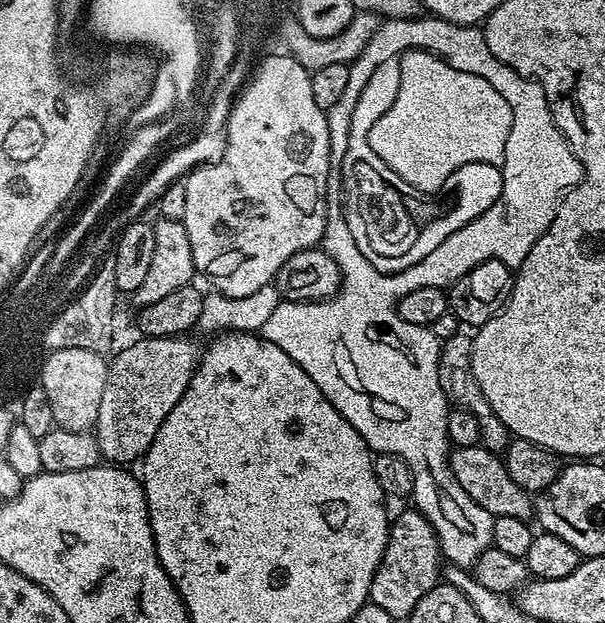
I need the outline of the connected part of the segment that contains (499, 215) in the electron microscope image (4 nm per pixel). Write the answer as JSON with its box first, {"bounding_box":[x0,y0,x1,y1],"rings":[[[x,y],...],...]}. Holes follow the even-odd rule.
{"bounding_box":[260,18,582,570],"rings":[[[415,18],[412,20],[391,20],[379,23],[378,29],[372,34],[372,38],[368,42],[368,46],[364,46],[364,50],[356,57],[354,63],[350,65],[350,73],[348,74],[348,86],[344,90],[340,102],[336,102],[336,106],[332,106],[327,115],[328,130],[330,131],[330,173],[328,174],[328,182],[326,183],[326,225],[324,226],[324,234],[322,235],[321,247],[336,262],[336,266],[340,266],[340,274],[342,275],[342,287],[339,288],[335,296],[329,300],[282,300],[276,306],[276,310],[272,310],[272,315],[268,317],[268,322],[264,322],[264,326],[260,330],[263,340],[272,342],[276,346],[280,346],[280,350],[284,350],[284,354],[288,354],[288,358],[292,358],[292,362],[296,362],[300,366],[300,370],[304,370],[304,374],[308,374],[308,378],[312,378],[312,382],[316,382],[316,386],[320,386],[320,390],[324,394],[324,398],[328,398],[328,402],[332,402],[332,406],[336,406],[336,410],[348,422],[352,422],[354,429],[360,434],[360,438],[364,438],[364,442],[369,446],[371,453],[381,454],[384,456],[398,456],[404,462],[408,462],[408,466],[414,475],[414,494],[412,497],[413,507],[417,511],[422,512],[428,522],[436,530],[438,535],[438,544],[442,547],[443,557],[451,565],[467,570],[473,569],[474,565],[482,559],[482,555],[492,547],[494,538],[492,534],[492,526],[494,518],[492,514],[488,514],[488,510],[484,510],[482,504],[472,502],[472,498],[468,498],[468,494],[464,494],[464,486],[460,486],[460,482],[456,482],[456,478],[450,469],[450,454],[452,445],[449,438],[448,422],[452,408],[448,403],[446,391],[440,386],[440,378],[438,377],[438,349],[440,341],[429,327],[420,325],[409,325],[408,322],[402,321],[398,316],[398,302],[406,294],[411,294],[412,290],[419,290],[420,287],[438,287],[449,289],[451,284],[455,284],[460,278],[464,278],[464,274],[468,274],[468,270],[472,270],[476,266],[480,266],[480,262],[485,260],[503,260],[511,270],[516,270],[524,262],[524,258],[528,258],[528,250],[532,250],[532,246],[536,246],[536,242],[548,230],[548,226],[552,222],[552,218],[556,214],[558,205],[562,203],[563,196],[582,180],[582,163],[578,161],[577,154],[570,148],[569,142],[564,138],[564,134],[556,126],[556,122],[550,113],[550,107],[546,101],[544,90],[534,80],[527,80],[525,76],[521,76],[516,70],[512,70],[504,62],[500,62],[500,58],[496,58],[496,54],[492,54],[492,50],[488,50],[486,45],[486,37],[477,27],[469,24],[453,24],[447,20],[437,18]],[[410,44],[418,44],[418,48],[430,48],[430,52],[438,52],[438,56],[446,56],[446,60],[450,60],[450,66],[453,68],[466,68],[466,72],[478,72],[478,76],[486,76],[486,80],[490,80],[490,84],[494,84],[494,88],[498,88],[498,92],[502,92],[502,96],[510,98],[510,104],[514,108],[514,116],[518,116],[518,120],[514,120],[514,136],[510,136],[510,152],[506,152],[506,192],[502,192],[502,200],[498,200],[498,208],[494,208],[494,212],[486,212],[486,216],[482,216],[482,220],[478,220],[478,224],[470,224],[470,228],[466,228],[466,232],[458,232],[458,236],[454,236],[454,240],[442,240],[442,248],[438,248],[438,252],[434,252],[434,256],[430,256],[430,260],[422,260],[422,264],[418,264],[418,268],[410,268],[410,272],[406,272],[406,276],[378,276],[378,272],[370,272],[370,264],[366,264],[366,260],[362,260],[362,256],[358,256],[358,248],[354,248],[354,240],[350,240],[350,232],[346,232],[346,224],[342,224],[342,216],[338,216],[338,152],[342,152],[342,148],[346,148],[346,124],[350,124],[350,108],[354,108],[354,100],[358,100],[358,92],[362,92],[362,84],[366,84],[366,76],[372,76],[374,64],[378,64],[378,60],[386,60],[386,56],[394,56],[394,52],[398,52],[398,48],[410,48]]]}

